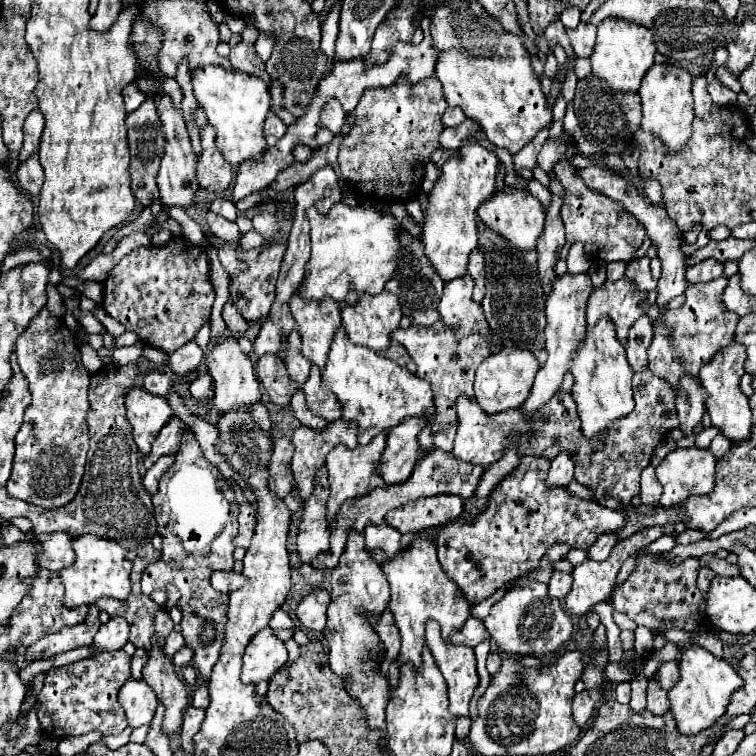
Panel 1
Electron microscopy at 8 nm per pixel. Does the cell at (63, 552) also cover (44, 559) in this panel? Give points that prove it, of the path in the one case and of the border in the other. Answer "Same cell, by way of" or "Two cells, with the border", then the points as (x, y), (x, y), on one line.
Same cell, by way of (53, 553)

